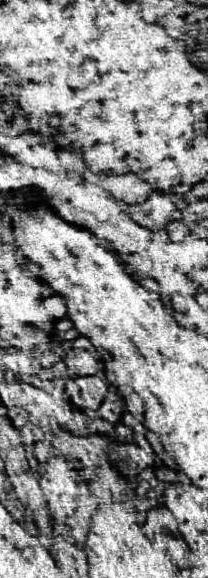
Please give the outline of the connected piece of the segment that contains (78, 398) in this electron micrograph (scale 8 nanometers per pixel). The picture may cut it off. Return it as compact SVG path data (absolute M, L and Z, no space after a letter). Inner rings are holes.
M103 372L67 381L67 395L79 411L97 411L108 393L109 384Z

